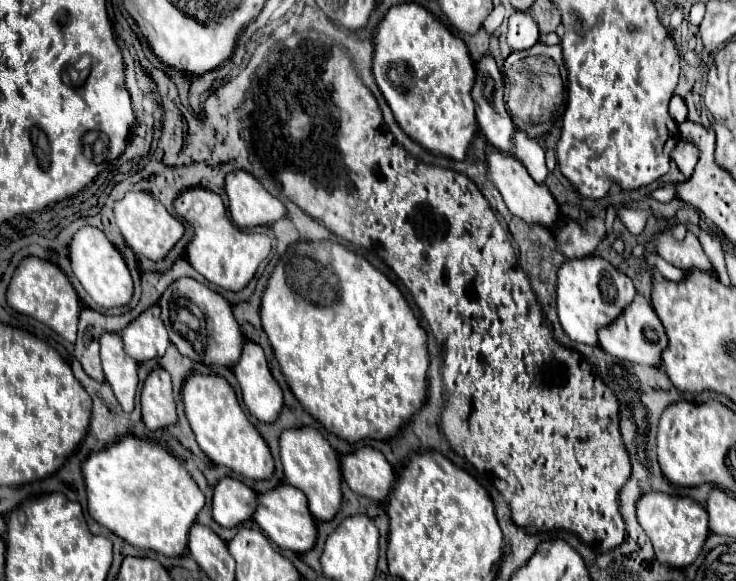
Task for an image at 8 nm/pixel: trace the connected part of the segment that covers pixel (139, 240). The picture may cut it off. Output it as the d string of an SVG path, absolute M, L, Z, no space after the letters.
M127 192L119 202L115 202L115 220L127 242L127 246L137 254L145 256L153 262L163 260L169 250L181 240L185 234L185 226L179 218L171 216L167 208L155 200L149 192Z

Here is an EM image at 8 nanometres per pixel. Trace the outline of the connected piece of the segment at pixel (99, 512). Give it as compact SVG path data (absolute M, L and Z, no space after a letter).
M125 436L83 462L89 498L89 514L113 534L137 548L155 550L163 556L181 556L187 550L189 530L205 496L185 466L163 446Z

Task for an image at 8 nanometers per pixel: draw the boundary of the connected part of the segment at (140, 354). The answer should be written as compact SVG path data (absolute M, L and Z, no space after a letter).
M159 306L145 310L133 324L129 324L121 332L121 338L125 342L125 352L139 364L163 356L167 346L171 344L161 320Z

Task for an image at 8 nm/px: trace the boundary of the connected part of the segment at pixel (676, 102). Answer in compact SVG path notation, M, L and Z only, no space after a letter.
M673 94L671 102L669 102L669 114L671 114L671 118L677 124L681 124L681 122L687 120L687 104L685 104L685 100L679 94Z

